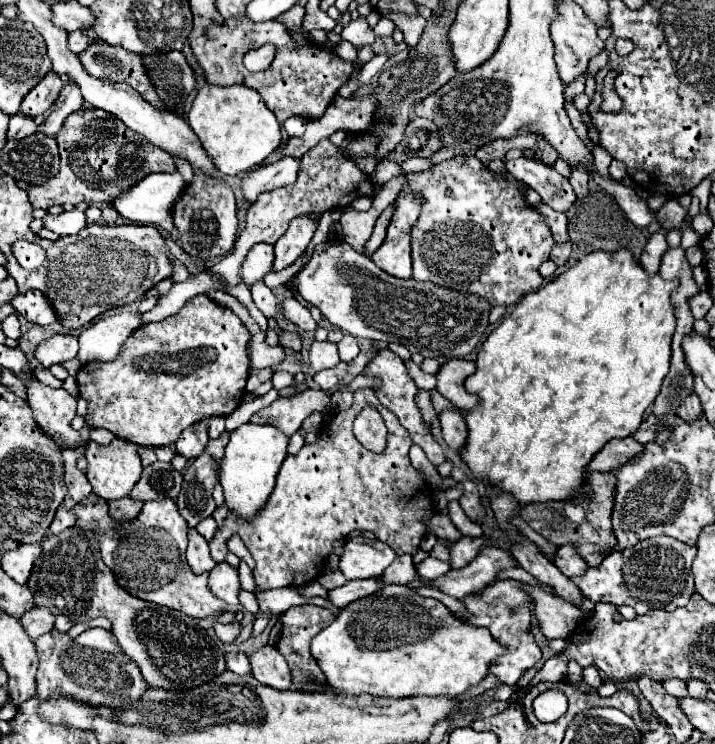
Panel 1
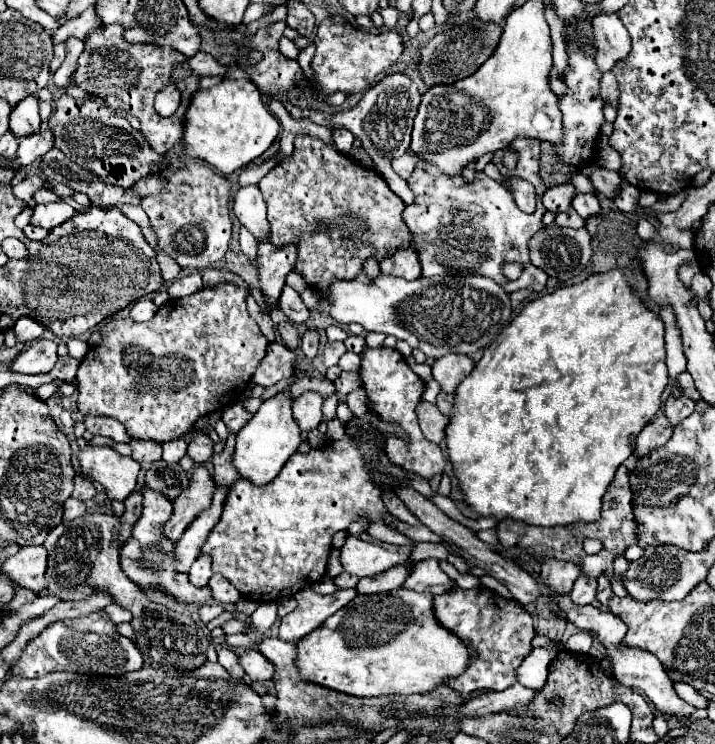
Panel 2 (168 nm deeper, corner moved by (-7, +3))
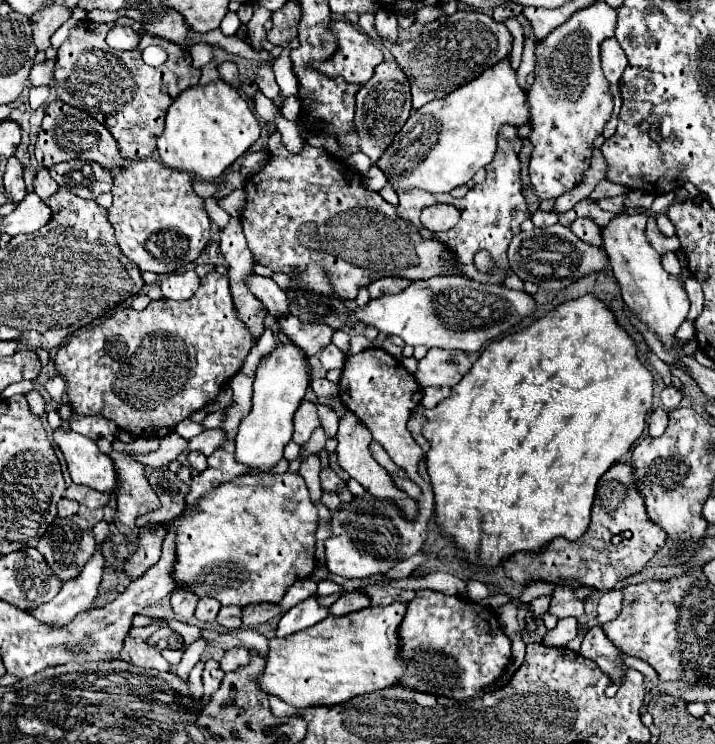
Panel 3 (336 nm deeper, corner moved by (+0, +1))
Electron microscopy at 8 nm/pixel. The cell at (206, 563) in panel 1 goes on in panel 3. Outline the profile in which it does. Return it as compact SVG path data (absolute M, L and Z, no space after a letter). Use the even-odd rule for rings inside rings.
M182 585L172 591L172 609L176 611L178 617L190 619L194 615L196 603L198 603L198 595L190 587Z

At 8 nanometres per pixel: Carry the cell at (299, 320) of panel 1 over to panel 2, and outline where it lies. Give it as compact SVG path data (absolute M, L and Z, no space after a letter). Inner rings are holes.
M289 285L283 287L283 293L279 297L279 307L281 311L293 321L293 323L305 323L309 319L309 309L305 307L305 303L301 301L299 293L295 289L291 289Z

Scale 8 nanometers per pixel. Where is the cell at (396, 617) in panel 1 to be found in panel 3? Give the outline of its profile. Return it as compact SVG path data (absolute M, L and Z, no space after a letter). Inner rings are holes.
M396 601L386 607L366 607L342 617L328 619L284 639L270 639L260 687L294 707L346 703L356 695L380 691L400 683L408 661L402 657L400 623L408 603Z

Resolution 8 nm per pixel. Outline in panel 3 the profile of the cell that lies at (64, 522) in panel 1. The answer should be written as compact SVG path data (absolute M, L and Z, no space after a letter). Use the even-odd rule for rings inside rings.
M62 499L58 503L58 517L68 517L68 515L74 515L74 513L78 513L78 503L76 501Z

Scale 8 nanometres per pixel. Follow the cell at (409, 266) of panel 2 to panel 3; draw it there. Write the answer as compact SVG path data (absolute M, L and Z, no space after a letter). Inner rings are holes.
M382 277L382 279L376 279L374 283L368 285L368 291L370 291L370 297L380 297L384 293L396 293L396 291L402 291L404 287L408 287L408 279L404 277Z

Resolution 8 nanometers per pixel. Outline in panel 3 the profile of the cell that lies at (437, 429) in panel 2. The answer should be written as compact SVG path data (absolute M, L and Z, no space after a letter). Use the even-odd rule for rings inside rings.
M418 405L418 409L410 415L410 419L408 421L408 429L410 429L410 433L412 433L412 437L416 439L416 443L428 453L428 449L430 449L430 443L424 439L424 435L422 435L422 427L424 427L424 423L426 423L426 417L424 417L424 407L422 405Z

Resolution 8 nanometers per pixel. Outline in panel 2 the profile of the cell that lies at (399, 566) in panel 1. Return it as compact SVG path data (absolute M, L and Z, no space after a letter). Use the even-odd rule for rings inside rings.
M395 565L395 567L391 567L391 569L383 571L383 573L379 573L379 575L361 579L355 589L357 589L359 595L389 593L389 591L393 591L393 589L399 589L407 575L409 575L409 571L407 571L403 565Z

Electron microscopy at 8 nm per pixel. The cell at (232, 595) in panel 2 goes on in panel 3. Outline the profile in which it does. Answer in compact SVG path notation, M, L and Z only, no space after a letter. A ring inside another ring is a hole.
M202 597L198 601L198 607L196 607L196 619L200 621L214 621L216 615L220 611L220 601L214 599L214 597Z

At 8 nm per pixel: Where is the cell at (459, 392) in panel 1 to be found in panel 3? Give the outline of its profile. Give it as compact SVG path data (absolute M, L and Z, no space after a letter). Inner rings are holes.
M430 349L422 361L418 361L416 381L420 387L454 387L470 371L472 361L464 351Z

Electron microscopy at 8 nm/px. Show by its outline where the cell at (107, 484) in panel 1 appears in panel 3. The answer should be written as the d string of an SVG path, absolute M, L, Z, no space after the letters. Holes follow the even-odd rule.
M54 431L54 441L64 453L68 471L74 483L94 487L96 491L112 493L118 485L114 461L98 451L96 443L74 431Z

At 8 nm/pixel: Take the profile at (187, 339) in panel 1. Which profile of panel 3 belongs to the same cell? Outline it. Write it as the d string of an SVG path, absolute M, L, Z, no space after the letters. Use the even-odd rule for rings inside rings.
M212 271L200 279L198 291L188 301L158 299L144 311L114 309L102 323L68 337L54 357L58 373L68 383L68 403L78 415L102 415L134 437L162 439L192 413L206 407L222 387L242 369L254 345L252 333L240 319L228 279Z

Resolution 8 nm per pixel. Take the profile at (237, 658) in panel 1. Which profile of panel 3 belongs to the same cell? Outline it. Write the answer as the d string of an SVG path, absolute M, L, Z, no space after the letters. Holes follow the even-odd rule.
M208 659L206 661L206 667L204 667L204 673L202 673L202 683L204 683L204 699L212 697L220 683L224 679L224 671L220 669L220 663L214 661L214 659Z

